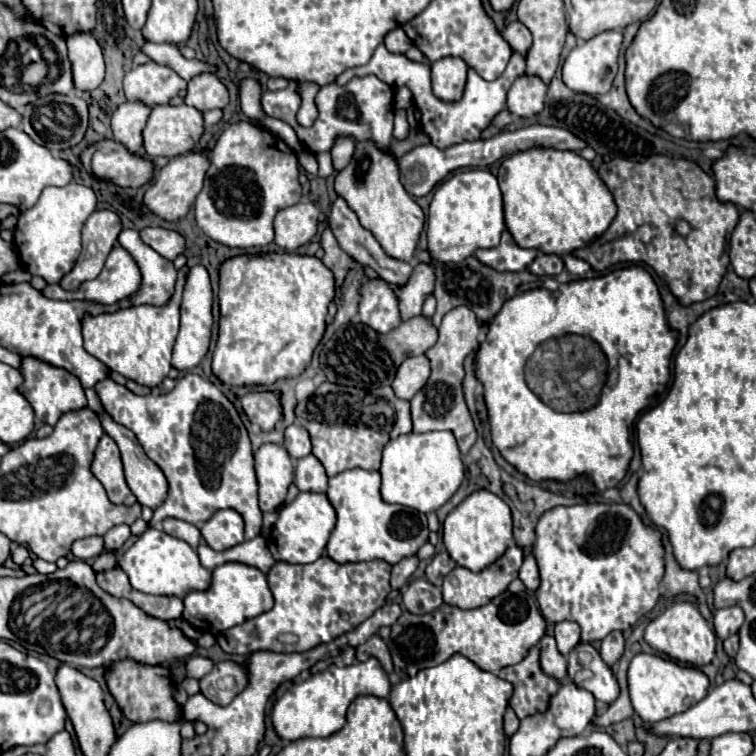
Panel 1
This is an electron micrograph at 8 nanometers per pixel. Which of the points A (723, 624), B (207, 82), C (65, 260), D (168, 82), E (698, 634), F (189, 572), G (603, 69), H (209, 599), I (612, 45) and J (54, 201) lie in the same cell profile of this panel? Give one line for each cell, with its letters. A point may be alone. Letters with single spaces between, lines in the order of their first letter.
A
B
C J
D
E
F
G I
H

